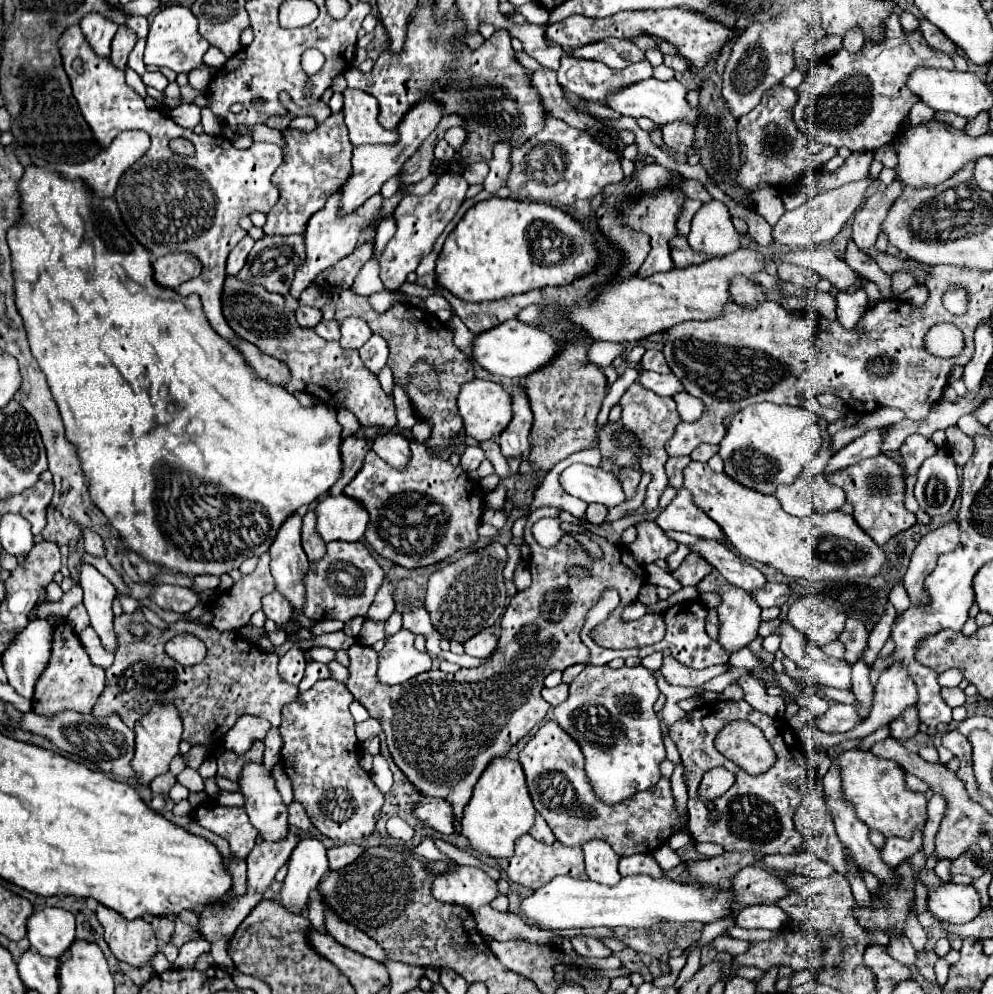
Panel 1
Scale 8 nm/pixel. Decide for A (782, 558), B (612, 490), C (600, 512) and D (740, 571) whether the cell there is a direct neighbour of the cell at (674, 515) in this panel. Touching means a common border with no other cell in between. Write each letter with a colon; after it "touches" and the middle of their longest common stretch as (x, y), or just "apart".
A: touches (706, 513)
B: apart
C: apart
D: touches (713, 540)

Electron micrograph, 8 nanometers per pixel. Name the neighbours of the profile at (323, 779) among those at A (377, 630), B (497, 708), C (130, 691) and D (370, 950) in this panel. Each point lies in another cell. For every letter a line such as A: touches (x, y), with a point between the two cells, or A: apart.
A: apart
B: touches (350, 691)
C: touches (283, 708)
D: apart

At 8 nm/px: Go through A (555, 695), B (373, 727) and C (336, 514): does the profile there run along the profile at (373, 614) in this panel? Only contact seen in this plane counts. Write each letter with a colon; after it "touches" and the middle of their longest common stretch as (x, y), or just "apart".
A: apart
B: apart
C: apart

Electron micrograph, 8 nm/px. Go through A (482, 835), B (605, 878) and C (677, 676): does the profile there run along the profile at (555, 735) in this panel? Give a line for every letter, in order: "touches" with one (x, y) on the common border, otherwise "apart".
A: touches (527, 786)
B: touches (606, 842)
C: apart

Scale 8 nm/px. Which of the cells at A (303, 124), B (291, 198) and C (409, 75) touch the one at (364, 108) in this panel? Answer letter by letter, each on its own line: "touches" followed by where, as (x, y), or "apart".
A: apart
B: touches (347, 129)
C: touches (378, 106)

